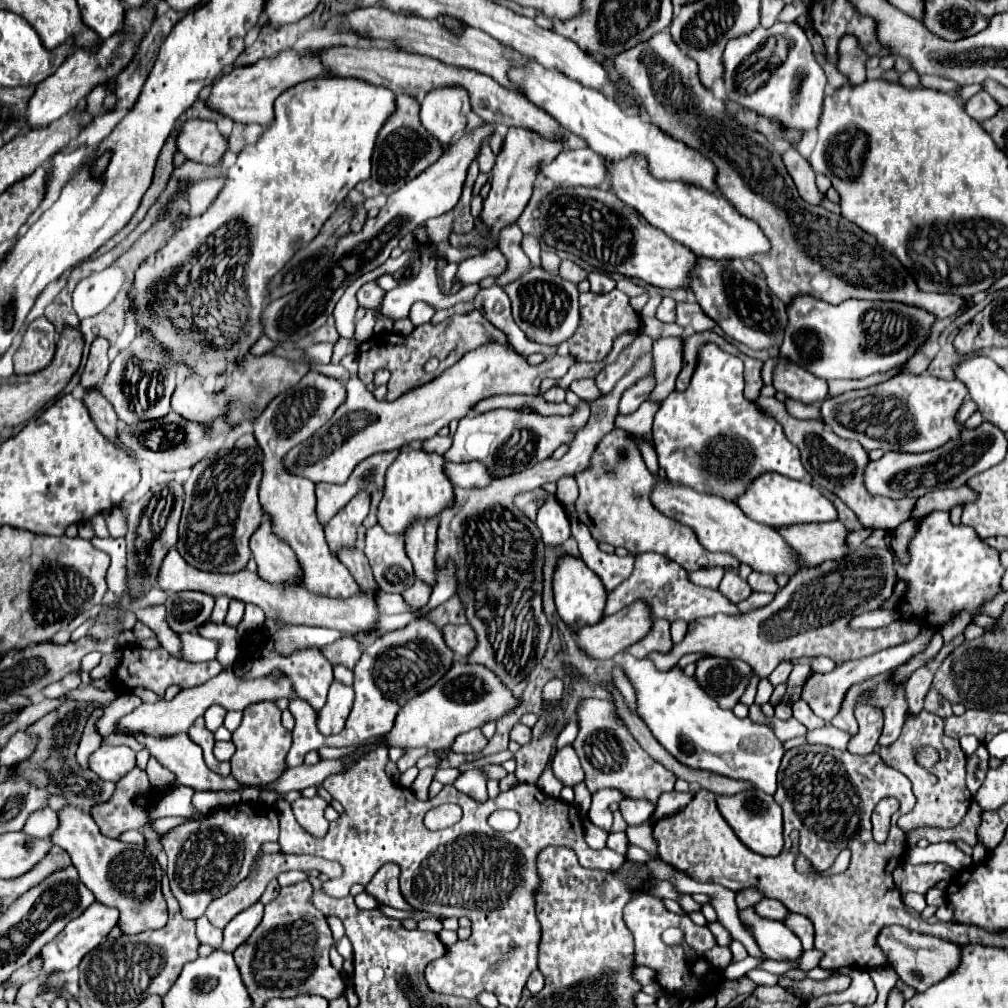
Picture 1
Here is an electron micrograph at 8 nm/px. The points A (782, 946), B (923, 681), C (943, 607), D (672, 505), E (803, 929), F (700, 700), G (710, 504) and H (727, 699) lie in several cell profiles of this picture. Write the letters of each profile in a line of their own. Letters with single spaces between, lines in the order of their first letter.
A
B
C
D G
E
F
H

